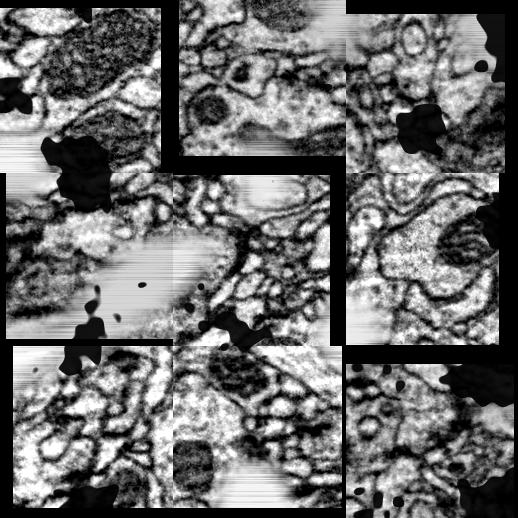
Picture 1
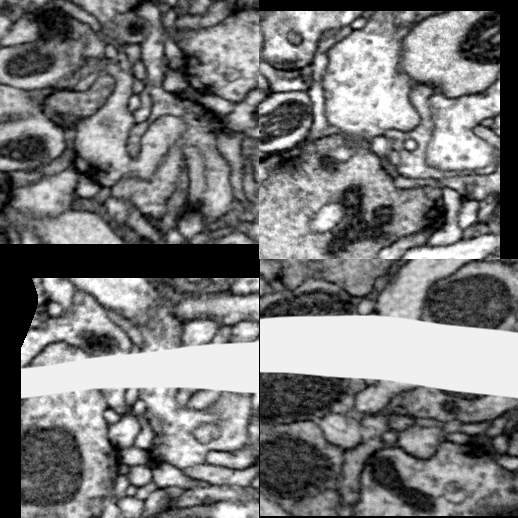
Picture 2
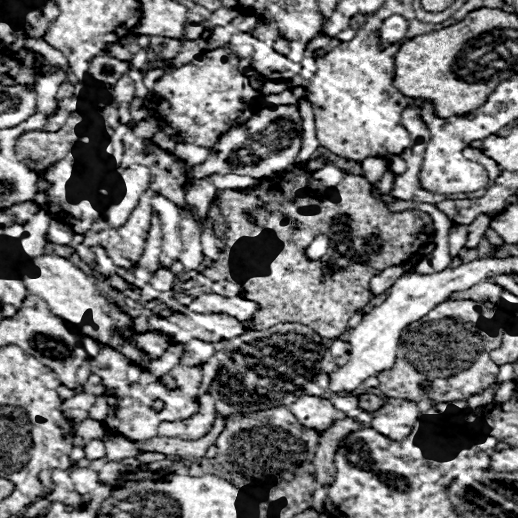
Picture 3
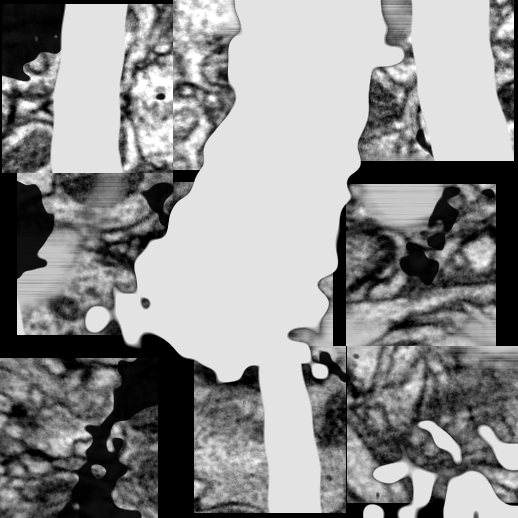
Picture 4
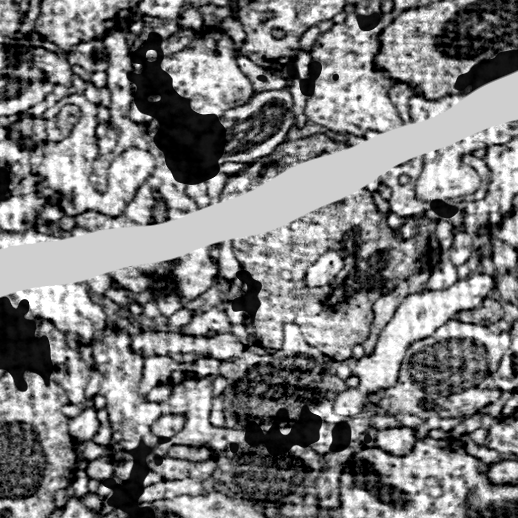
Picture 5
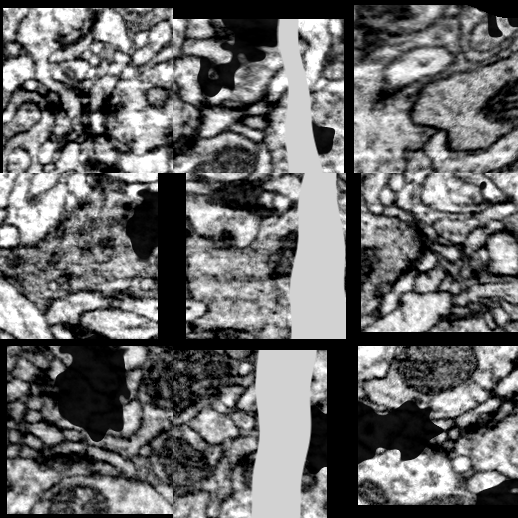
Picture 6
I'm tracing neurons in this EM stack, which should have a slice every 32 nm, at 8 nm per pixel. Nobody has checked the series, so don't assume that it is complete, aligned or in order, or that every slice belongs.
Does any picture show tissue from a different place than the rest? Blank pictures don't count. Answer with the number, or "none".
none

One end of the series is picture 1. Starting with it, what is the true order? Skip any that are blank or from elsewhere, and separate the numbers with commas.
1, 6, 4, 3, 2, 5

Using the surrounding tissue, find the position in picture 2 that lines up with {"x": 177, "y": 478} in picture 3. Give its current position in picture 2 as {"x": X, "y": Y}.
{"x": 223, "y": 507}

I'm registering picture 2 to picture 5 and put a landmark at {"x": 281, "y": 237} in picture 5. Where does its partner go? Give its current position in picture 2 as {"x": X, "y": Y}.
{"x": 284, "y": 186}

